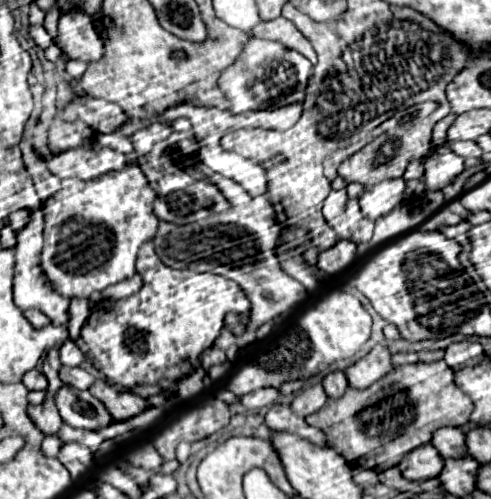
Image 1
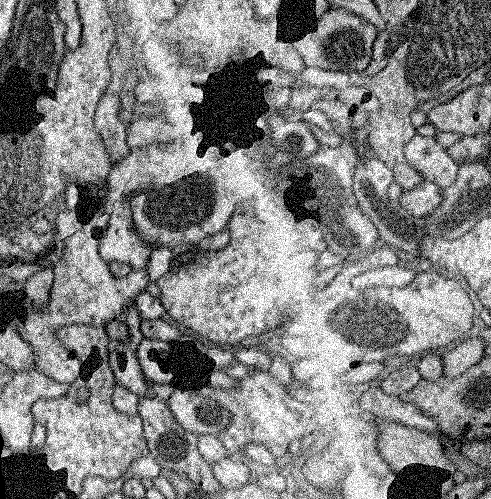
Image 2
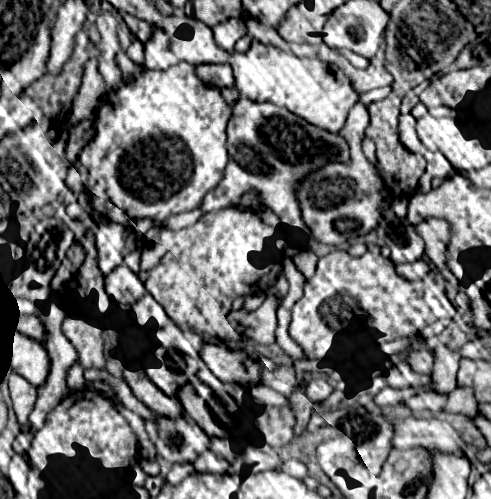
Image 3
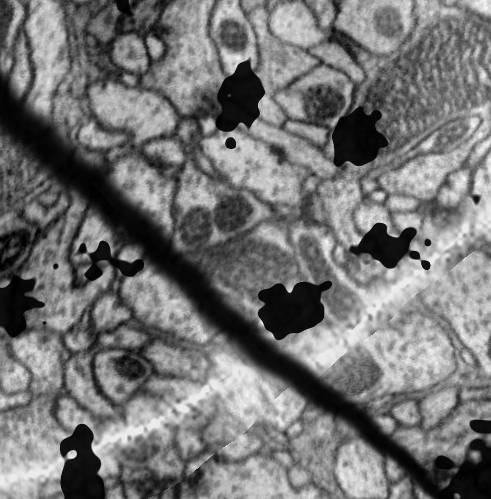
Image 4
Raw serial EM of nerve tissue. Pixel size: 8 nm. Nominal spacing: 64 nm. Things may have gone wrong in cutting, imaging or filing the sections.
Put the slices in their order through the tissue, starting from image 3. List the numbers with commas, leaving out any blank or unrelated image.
3, 4, 2, 1

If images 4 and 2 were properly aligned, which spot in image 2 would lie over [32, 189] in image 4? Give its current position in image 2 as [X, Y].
[28, 217]

